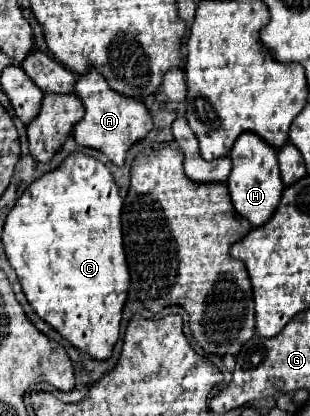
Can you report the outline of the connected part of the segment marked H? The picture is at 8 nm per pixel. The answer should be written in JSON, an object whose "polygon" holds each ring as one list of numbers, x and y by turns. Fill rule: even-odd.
{"polygon":[[245,132,243,136,239,136,239,140,235,142,229,156,233,160,233,170,231,170,231,176,227,180,227,186,231,192,233,206,235,206,239,216,243,216,251,222,253,228,259,228,261,224,271,220,273,212,279,206,281,194,285,190,285,186,281,182,281,174,279,174,277,150,271,148,265,140,257,138,255,134]]}

